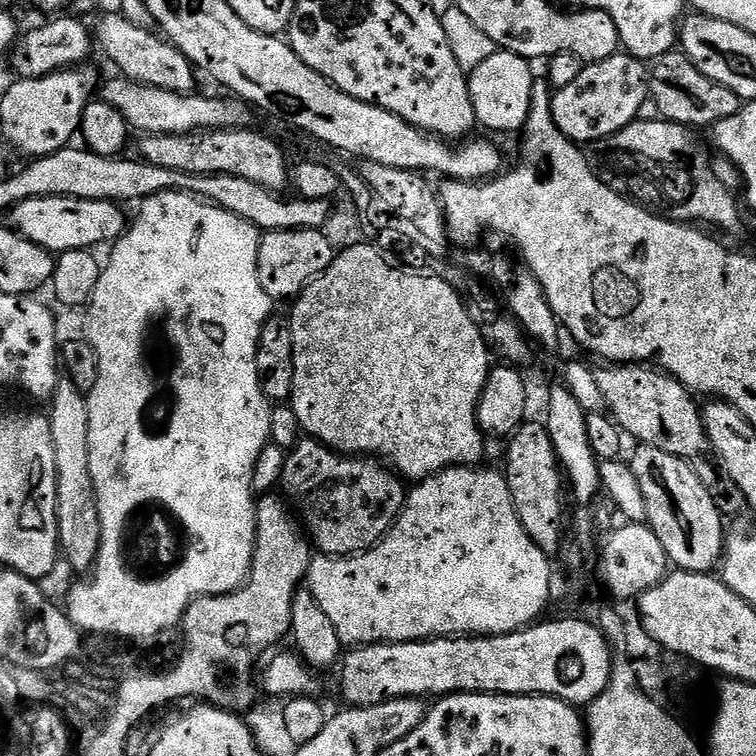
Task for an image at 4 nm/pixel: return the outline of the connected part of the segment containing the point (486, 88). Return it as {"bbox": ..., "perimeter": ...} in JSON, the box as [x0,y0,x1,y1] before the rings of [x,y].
{"bbox":[468,50,534,132],"perimeter":[[[497,50],[486,58],[468,76],[470,98],[474,102],[476,123],[481,129],[489,128],[492,132],[516,132],[524,127],[530,114],[530,94],[534,73],[533,65],[523,60],[518,54]]]}

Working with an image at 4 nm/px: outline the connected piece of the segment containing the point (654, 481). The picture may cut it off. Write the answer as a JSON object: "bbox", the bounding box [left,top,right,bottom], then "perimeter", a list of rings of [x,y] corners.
{"bbox":[630,444,726,573],"perimeter":[[[640,444],[637,449],[630,463],[646,498],[648,527],[658,534],[662,550],[666,550],[669,561],[679,571],[711,573],[712,567],[721,563],[726,539],[726,520],[714,502],[712,491],[688,461],[674,458],[674,454],[666,454],[654,446]]]}

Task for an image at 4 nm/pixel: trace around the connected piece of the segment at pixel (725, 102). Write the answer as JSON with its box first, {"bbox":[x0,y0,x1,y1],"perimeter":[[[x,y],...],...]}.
{"bbox":[648,50,742,130],"perimeter":[[[673,50],[662,54],[654,61],[650,68],[648,90],[651,103],[653,105],[656,103],[656,108],[660,111],[657,113],[663,119],[675,124],[684,124],[687,128],[695,128],[697,130],[711,129],[718,122],[738,114],[742,107],[742,101],[739,96],[735,96],[726,86],[706,78],[706,74],[702,74],[702,70],[698,70],[698,66],[694,66],[694,62],[690,62],[690,58],[685,56],[683,51],[680,50]]]}

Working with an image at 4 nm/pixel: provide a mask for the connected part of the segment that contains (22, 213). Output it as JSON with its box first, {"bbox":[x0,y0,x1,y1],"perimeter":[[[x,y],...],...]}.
{"bbox":[11,196,126,254],"perimeter":[[[51,196],[50,198],[30,198],[11,209],[11,227],[30,242],[42,246],[53,254],[73,252],[79,248],[95,249],[95,244],[104,244],[107,240],[119,241],[126,231],[124,212],[119,203],[111,200],[83,200]]]}

